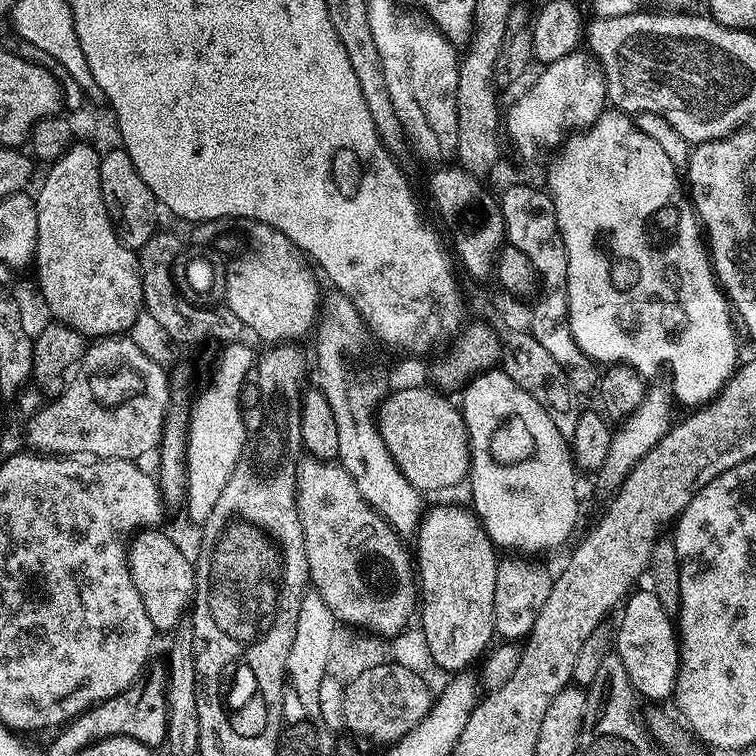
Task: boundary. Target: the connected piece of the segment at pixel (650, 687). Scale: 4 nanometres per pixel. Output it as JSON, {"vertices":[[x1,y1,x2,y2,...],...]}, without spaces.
{"vertices":[[636,590,623,601,620,625,614,628,614,651,622,658,632,689,648,702,664,702,676,690,680,669,680,641,673,617,666,614,652,590]]}

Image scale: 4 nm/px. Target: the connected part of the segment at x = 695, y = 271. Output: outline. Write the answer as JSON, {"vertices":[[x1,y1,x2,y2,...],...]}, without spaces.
{"vertices":[[619,110,601,112,599,118,583,134,573,135,559,149,556,158,556,165,548,172,546,188,554,202,558,230,566,246,568,329,574,342,597,365,624,365,635,370,643,378,650,378,655,372,662,371,665,364,669,374,672,375,671,395,673,397,676,395,684,404,704,406,709,401,715,400,723,391,724,385,731,379,741,359,740,352,736,349,737,325,734,323,734,312,728,303,728,297,724,295,724,289,720,287,716,274,712,271,712,261,705,237,702,235,702,225,693,209,691,199,686,195,681,173,674,166,674,162,670,162,669,156,662,151,662,146,658,146,658,142,654,142,654,138,649,138,647,134,642,134,642,130,638,130,635,119,629,113]]}

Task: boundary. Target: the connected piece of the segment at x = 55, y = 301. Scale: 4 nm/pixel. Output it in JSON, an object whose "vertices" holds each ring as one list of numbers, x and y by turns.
{"vertices":[[72,142,51,162,40,193,35,193,38,214,35,283,51,315,86,338,127,333,144,307,140,262,112,229,100,181,101,154,88,142]]}

